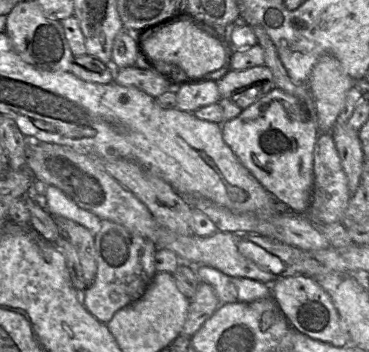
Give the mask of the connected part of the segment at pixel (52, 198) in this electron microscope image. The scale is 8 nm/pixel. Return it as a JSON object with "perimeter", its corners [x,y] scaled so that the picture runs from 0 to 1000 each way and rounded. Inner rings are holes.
{"perimeter":[[[130,526],[125,565],[125,594],[141,614],[192,622],[241,651],[255,670],[268,659],[276,625],[255,605],[214,588],[160,534]]]}

